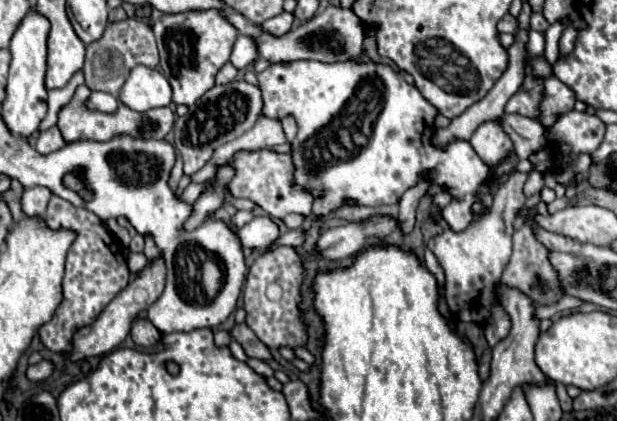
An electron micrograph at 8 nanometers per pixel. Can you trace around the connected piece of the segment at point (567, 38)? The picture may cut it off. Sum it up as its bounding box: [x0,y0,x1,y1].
[560,28,576,56]

